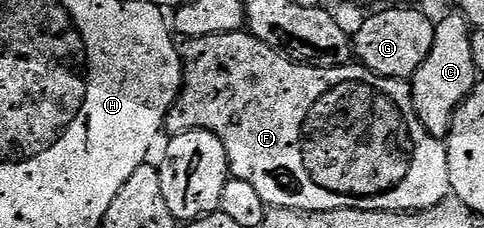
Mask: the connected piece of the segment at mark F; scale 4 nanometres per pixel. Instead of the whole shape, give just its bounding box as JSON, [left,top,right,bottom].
[164,31,451,212]

